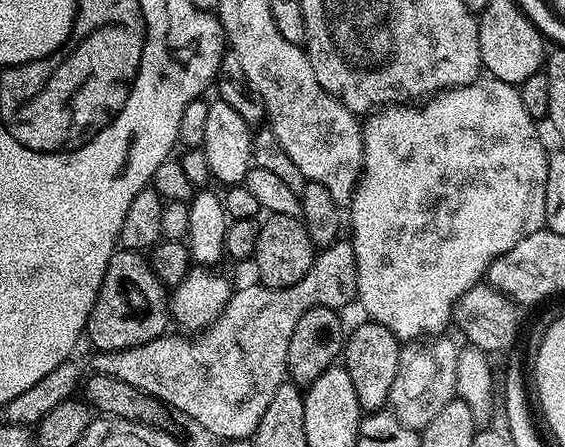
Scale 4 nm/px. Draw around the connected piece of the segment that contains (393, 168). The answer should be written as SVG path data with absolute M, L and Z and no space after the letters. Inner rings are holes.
M479 77L473 83L464 85L463 87L448 87L445 91L439 91L429 96L421 105L387 105L381 109L375 110L369 116L370 119L361 124L362 126L362 173L358 177L358 183L354 187L354 196L350 199L348 210L350 210L350 235L349 242L354 245L354 256L356 257L356 285L358 293L357 302L362 302L362 307L367 311L369 318L373 322L384 325L392 332L399 341L421 340L423 337L438 337L443 334L442 331L446 326L451 326L454 318L454 306L460 301L460 297L464 297L464 293L468 293L468 289L479 286L483 282L490 262L500 258L504 253L508 253L508 249L512 249L512 245L516 245L520 241L524 241L524 237L528 237L532 233L543 230L546 225L546 214L544 213L544 185L548 185L548 150L542 144L542 139L538 136L536 128L536 120L528 113L528 109L524 109L524 101L520 101L520 90L513 83L505 83L493 77Z

